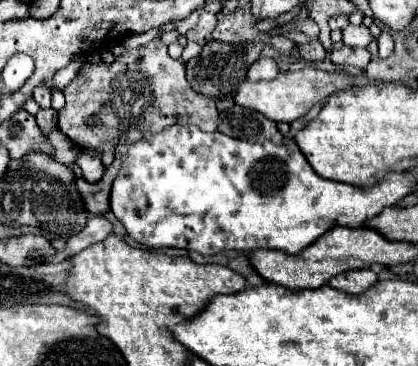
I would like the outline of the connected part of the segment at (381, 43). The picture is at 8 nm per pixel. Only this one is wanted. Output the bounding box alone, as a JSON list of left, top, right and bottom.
[378,31,394,59]

